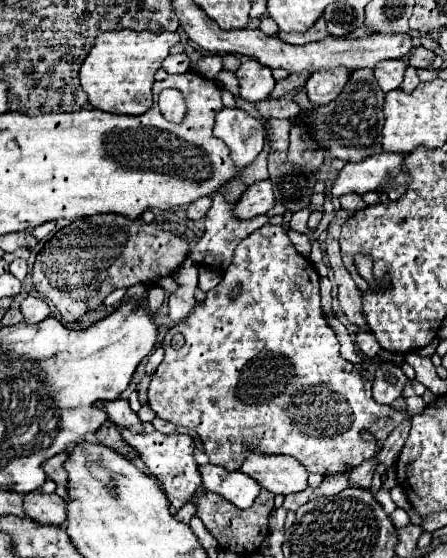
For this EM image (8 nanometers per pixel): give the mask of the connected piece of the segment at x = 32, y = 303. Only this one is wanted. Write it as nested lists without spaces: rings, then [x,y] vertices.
[[[27,296],[21,302],[21,312],[25,316],[25,322],[29,322],[29,324],[35,324],[35,322],[41,322],[41,320],[49,318],[47,302],[41,300],[41,298],[35,298],[35,296]]]

